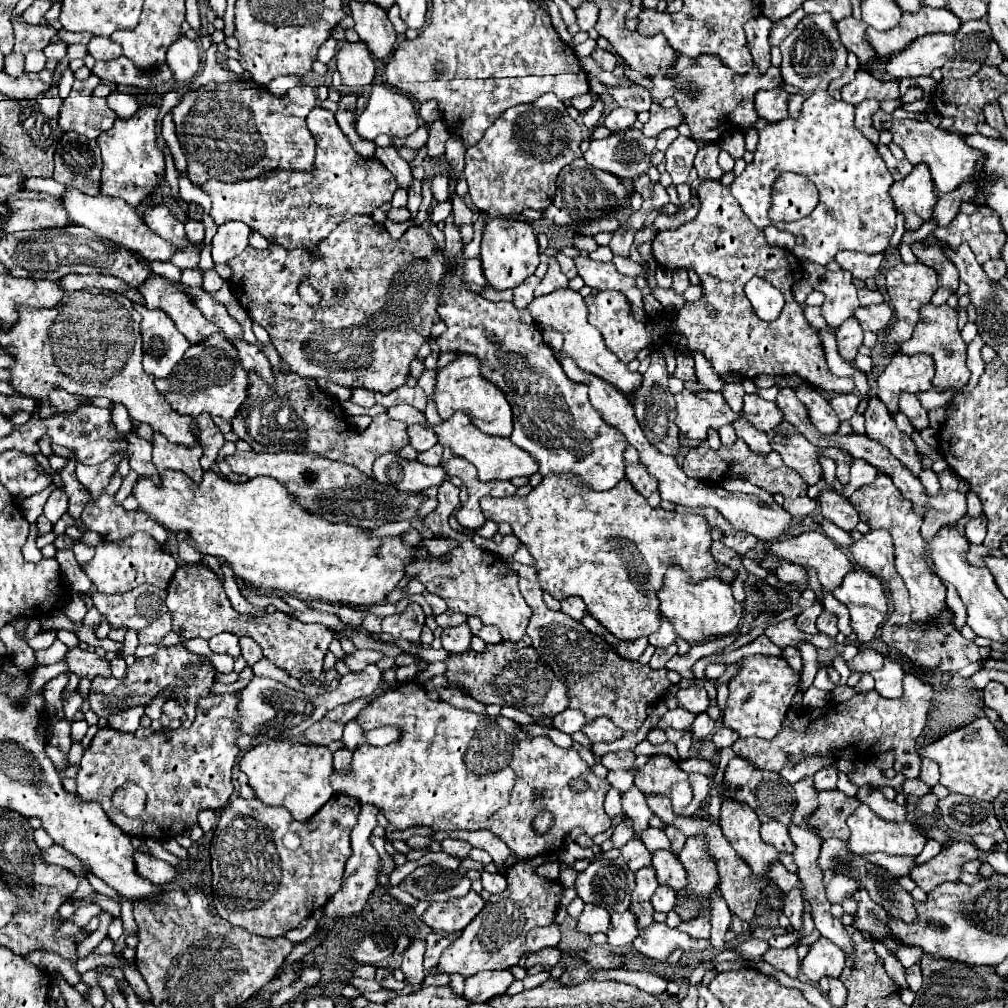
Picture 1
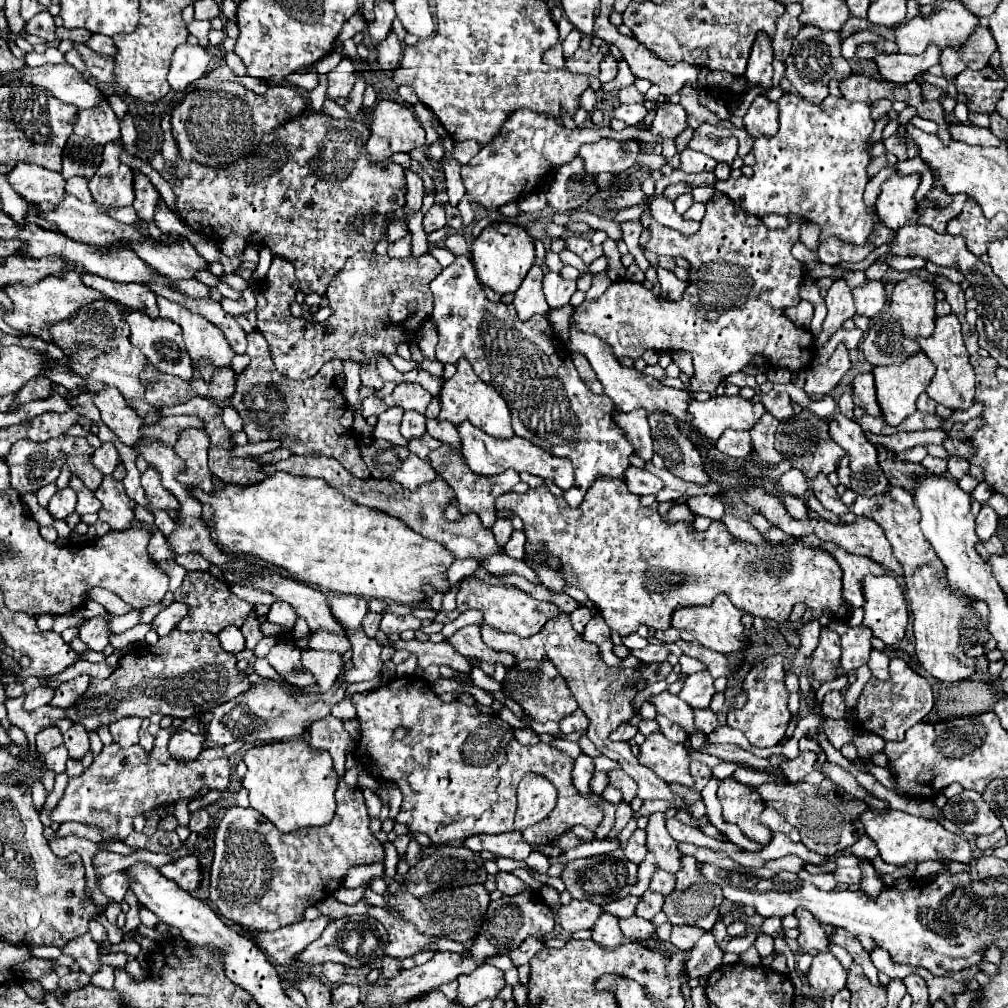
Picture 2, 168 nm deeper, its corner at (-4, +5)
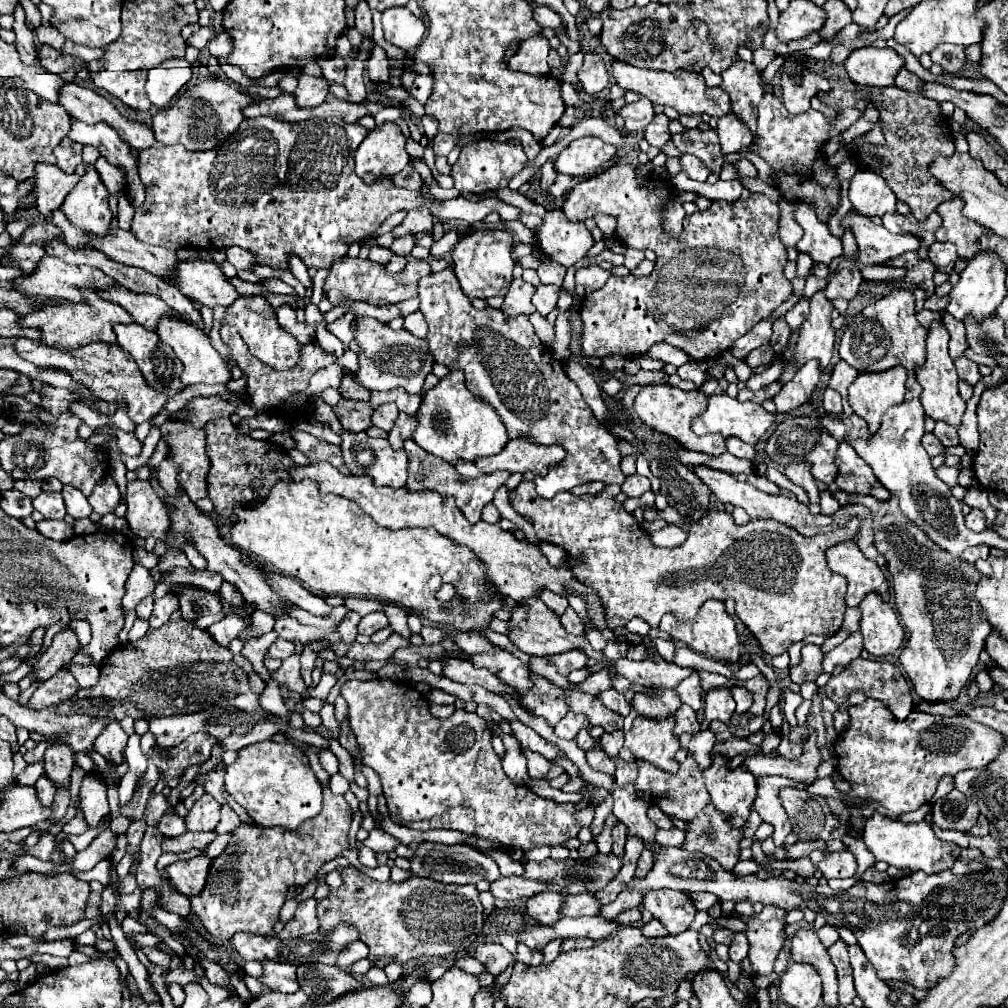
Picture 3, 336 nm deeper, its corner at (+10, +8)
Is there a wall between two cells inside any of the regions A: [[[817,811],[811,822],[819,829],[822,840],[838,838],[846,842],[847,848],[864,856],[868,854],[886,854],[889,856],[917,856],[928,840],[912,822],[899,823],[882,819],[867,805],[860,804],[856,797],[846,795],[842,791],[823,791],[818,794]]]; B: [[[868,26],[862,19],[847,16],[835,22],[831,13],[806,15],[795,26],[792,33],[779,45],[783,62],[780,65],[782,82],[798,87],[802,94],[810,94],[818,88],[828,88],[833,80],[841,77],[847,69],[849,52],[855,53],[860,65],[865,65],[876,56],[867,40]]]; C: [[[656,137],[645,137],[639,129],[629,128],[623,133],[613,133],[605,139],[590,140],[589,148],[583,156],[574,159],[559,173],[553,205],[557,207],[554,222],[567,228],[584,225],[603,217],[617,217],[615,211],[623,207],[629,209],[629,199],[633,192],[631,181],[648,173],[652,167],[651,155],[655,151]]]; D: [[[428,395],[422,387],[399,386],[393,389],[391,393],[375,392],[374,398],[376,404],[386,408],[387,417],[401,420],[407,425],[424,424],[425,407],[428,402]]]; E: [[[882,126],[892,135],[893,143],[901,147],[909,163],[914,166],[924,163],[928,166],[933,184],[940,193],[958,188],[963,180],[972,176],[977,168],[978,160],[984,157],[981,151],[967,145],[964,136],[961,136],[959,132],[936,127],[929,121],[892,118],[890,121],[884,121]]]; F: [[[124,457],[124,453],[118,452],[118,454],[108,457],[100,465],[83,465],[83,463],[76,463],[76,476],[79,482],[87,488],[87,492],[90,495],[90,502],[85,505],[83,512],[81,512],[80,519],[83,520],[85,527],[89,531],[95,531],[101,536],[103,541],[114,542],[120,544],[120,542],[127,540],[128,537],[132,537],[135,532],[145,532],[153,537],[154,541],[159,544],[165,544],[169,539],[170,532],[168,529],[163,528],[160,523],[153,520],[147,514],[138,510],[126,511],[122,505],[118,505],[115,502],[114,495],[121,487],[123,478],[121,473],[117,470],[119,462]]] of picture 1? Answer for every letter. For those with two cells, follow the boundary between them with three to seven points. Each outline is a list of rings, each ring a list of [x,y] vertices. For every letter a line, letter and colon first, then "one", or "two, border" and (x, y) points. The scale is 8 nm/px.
A: two, border (859, 803), (845, 820), (849, 830), (846, 841)
B: two, border (836, 22), (836, 31), (840, 40), (849, 51)
C: two, border (583, 156), (583, 159), (588, 164), (630, 181)
D: two, border (386, 408), (395, 404), (405, 403), (422, 412)
E: one
F: two, border (116, 469), (102, 493), (96, 500), (90, 501)

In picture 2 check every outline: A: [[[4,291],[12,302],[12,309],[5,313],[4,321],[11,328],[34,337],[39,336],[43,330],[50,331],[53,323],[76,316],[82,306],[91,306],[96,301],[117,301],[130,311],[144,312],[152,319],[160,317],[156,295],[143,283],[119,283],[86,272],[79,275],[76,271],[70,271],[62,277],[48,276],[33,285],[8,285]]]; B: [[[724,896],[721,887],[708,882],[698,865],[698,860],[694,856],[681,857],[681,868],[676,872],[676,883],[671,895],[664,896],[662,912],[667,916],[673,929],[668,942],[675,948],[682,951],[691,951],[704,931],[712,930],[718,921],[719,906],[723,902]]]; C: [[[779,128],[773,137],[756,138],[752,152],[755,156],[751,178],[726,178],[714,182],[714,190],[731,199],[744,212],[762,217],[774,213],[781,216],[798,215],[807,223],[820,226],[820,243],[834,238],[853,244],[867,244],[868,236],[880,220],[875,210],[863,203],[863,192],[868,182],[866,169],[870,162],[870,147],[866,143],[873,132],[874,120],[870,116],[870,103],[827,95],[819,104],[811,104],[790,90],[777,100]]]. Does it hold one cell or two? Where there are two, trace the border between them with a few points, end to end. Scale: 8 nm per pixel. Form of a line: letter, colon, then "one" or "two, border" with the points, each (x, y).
A: two, border (80, 275), (80, 279), (86, 285), (97, 289), (110, 299)
B: two, border (673, 925), (695, 925), (703, 931)
C: one

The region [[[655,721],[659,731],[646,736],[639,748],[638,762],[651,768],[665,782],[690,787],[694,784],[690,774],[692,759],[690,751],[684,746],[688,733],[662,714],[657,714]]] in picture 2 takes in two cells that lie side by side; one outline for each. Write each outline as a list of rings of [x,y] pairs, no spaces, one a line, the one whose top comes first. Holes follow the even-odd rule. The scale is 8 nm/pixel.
[[[657,714],[655,718],[659,726],[659,731],[663,736],[666,736],[670,742],[684,744],[688,741],[688,733],[684,731],[684,728],[679,727],[678,724],[671,723],[671,720],[667,719],[662,714]]]
[[[655,731],[646,736],[638,755],[638,762],[651,768],[665,782],[685,787],[694,784],[690,774],[690,751],[684,744],[670,742],[661,732]]]

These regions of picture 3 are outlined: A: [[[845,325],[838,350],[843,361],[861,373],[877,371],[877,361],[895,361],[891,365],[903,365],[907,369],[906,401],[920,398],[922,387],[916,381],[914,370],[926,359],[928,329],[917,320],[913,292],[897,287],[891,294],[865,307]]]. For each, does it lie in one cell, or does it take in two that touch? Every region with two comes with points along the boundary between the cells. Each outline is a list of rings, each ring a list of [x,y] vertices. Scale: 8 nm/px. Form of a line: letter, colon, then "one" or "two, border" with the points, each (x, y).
A: one

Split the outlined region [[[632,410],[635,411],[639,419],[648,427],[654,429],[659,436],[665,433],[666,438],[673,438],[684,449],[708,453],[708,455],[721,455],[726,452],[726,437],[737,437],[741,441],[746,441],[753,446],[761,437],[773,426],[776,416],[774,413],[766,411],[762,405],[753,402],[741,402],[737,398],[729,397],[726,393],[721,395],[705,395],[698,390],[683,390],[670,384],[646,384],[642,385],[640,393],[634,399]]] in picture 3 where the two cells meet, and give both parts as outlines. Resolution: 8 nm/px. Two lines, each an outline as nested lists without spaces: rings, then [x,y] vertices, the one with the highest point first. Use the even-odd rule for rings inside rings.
[[[670,384],[642,385],[640,393],[634,399],[632,410],[648,427],[654,429],[659,436],[665,433],[666,438],[673,438],[684,449],[708,453],[708,455],[721,455],[726,452],[725,438],[718,434],[699,436],[692,431],[693,419],[705,411],[708,395],[698,390],[683,390]]]
[[[726,393],[708,396],[705,411],[693,419],[692,431],[696,435],[718,434],[726,437],[737,437],[753,446],[773,426],[776,416],[766,411],[762,405],[753,402],[741,402],[729,397]]]

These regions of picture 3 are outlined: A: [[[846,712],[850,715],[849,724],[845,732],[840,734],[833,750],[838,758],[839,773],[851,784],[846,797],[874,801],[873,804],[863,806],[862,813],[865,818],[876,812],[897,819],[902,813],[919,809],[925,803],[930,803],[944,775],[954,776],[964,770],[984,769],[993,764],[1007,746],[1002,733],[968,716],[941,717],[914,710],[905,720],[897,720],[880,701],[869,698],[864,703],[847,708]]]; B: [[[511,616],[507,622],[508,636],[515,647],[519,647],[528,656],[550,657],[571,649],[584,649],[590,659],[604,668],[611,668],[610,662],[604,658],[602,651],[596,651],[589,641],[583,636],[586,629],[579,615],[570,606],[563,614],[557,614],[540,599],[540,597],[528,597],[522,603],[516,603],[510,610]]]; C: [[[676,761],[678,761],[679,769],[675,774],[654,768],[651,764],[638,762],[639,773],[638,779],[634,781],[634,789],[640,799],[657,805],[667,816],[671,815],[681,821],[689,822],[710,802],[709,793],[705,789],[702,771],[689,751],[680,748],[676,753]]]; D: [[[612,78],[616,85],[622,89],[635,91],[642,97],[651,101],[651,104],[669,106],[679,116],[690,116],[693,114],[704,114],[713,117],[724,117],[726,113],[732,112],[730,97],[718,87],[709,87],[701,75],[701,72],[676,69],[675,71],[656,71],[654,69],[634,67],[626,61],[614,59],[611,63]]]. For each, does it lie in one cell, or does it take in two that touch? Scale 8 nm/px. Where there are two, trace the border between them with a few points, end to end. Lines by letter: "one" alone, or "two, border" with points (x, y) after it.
A: one
B: two, border (560, 614), (560, 623), (570, 634), (582, 635)
C: one
D: one

